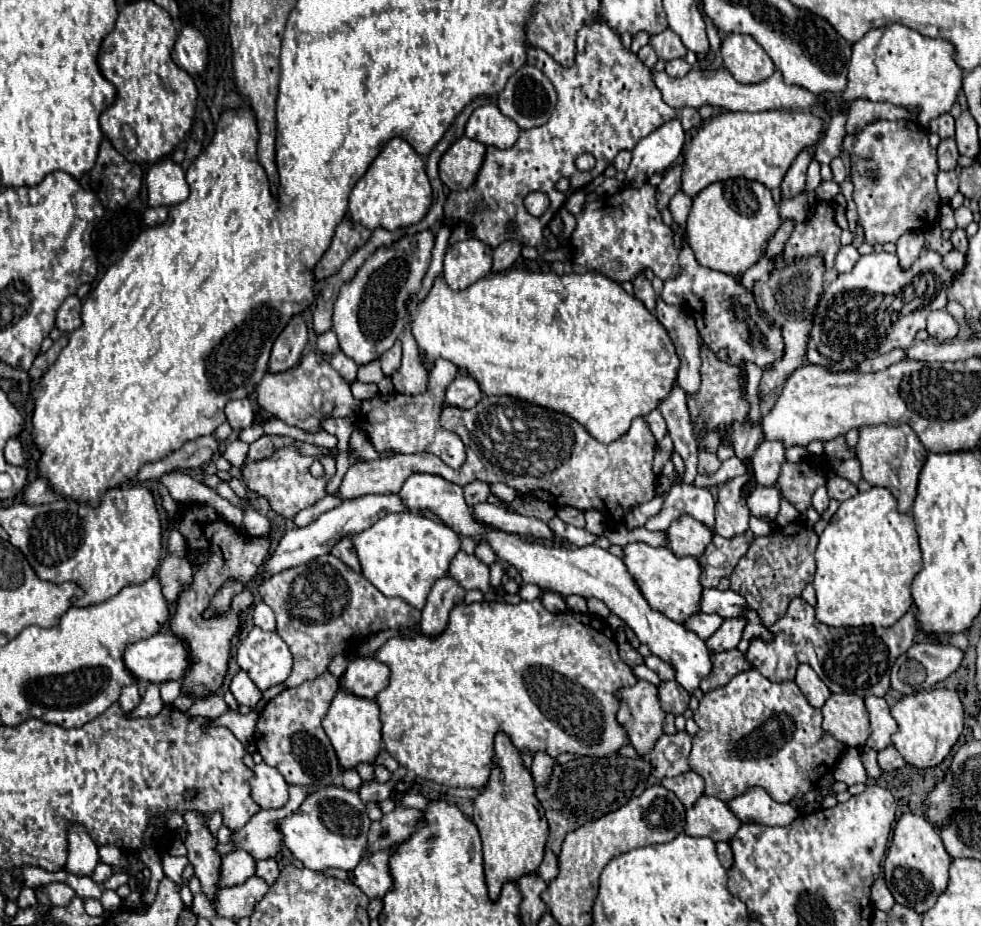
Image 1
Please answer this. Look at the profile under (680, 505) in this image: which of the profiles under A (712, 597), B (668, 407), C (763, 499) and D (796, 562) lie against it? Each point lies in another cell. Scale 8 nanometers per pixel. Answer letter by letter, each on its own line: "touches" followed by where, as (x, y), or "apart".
A: apart
B: touches (686, 483)
C: apart
D: apart

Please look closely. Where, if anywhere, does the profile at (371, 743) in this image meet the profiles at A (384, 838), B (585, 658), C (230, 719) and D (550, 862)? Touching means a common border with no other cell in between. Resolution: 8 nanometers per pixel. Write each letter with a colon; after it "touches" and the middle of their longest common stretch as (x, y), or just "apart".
A: apart
B: touches (380, 722)
C: apart
D: apart

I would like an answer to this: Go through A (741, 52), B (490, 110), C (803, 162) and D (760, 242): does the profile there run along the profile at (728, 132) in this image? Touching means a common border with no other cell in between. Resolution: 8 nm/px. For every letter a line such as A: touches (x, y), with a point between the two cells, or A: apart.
A: apart
B: apart
C: touches (790, 166)
D: touches (736, 178)

